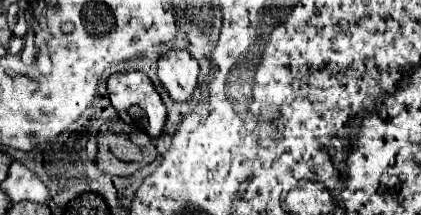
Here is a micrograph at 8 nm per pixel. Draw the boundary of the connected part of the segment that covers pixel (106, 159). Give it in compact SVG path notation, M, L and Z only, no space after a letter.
M98 135L98 155L96 155L96 163L98 167L104 171L104 173L110 173L110 175L120 175L120 177L126 177L126 175L132 175L138 167L132 167L132 163L128 161L120 161L118 157L112 155L112 151L108 149L108 145L102 145L102 137Z

